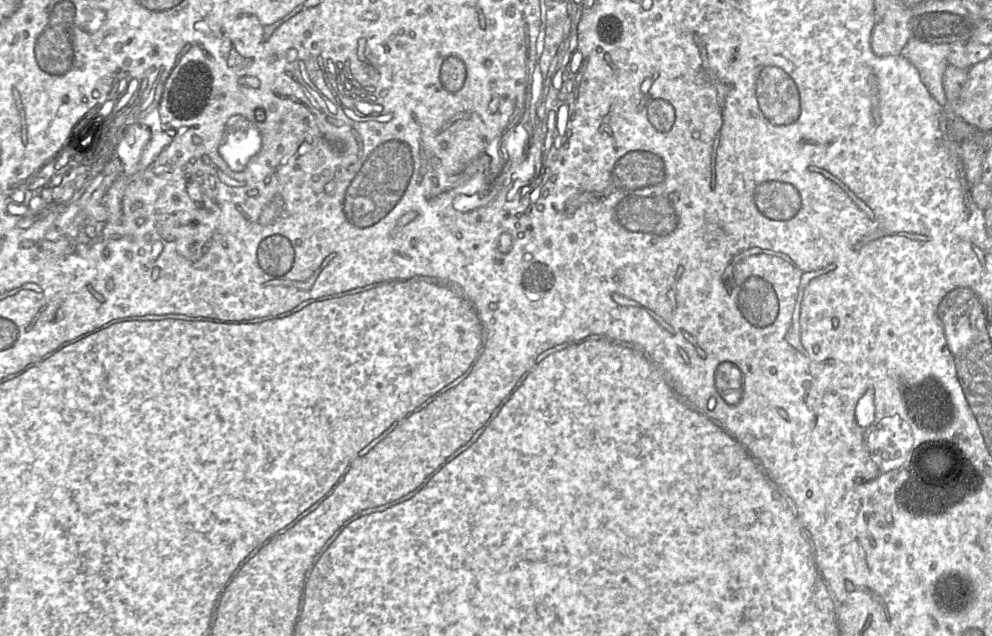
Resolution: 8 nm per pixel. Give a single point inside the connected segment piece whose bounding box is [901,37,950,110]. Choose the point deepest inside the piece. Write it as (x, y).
(930, 59)

